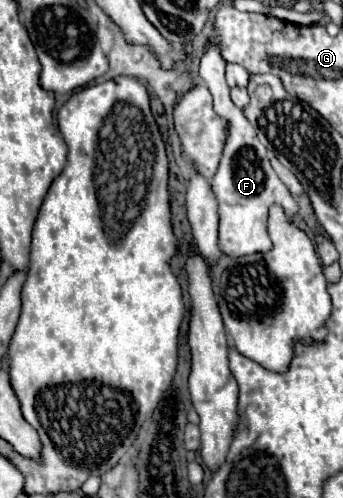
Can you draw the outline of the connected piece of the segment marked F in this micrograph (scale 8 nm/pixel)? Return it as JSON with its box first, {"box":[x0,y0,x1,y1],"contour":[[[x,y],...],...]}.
{"box":[200,42,300,258],"contour":[[[212,42],[202,54],[200,78],[214,96],[214,112],[220,114],[220,118],[224,118],[228,124],[228,140],[224,144],[218,172],[214,174],[210,186],[218,200],[218,214],[220,214],[218,244],[226,256],[240,258],[254,252],[268,252],[272,248],[272,242],[266,232],[266,218],[268,218],[270,204],[284,206],[284,210],[294,222],[298,222],[300,216],[298,216],[296,200],[272,170],[270,160],[266,156],[266,148],[260,144],[252,124],[246,120],[242,110],[232,104],[230,90],[224,78],[224,66],[226,62],[220,56],[218,46]]]}

